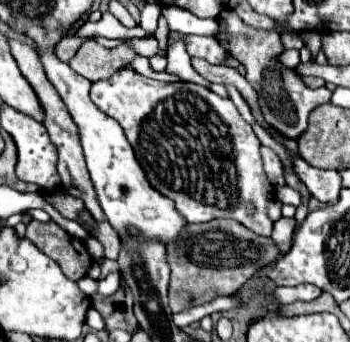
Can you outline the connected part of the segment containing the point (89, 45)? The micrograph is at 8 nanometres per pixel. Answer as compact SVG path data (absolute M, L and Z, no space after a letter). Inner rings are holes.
M90 37L84 41L78 53L68 61L68 65L88 81L98 81L98 79L110 79L116 71L128 67L134 57L136 51L126 43L114 49L106 49Z

